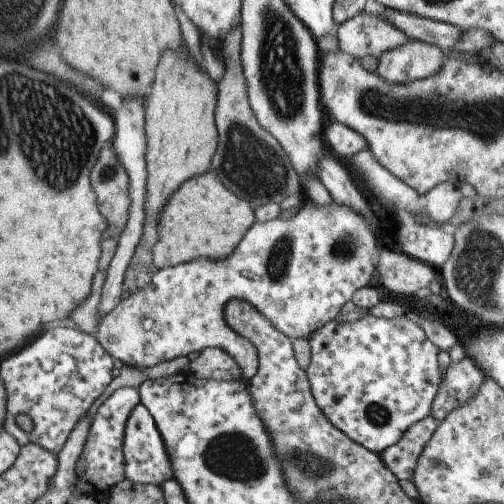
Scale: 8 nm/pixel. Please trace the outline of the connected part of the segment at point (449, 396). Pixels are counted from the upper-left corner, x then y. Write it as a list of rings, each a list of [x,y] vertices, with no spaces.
[[[468,355],[460,362],[451,362],[433,398],[429,414],[439,425],[454,409],[472,399],[486,379],[483,370]]]

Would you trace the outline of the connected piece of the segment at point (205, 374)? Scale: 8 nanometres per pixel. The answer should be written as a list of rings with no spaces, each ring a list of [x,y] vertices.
[[[206,347],[198,358],[191,361],[189,368],[198,379],[219,381],[238,379],[248,382],[248,379],[242,377],[241,368],[236,359],[218,347]]]

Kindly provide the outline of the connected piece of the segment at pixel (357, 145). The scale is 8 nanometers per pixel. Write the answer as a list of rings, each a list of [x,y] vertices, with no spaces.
[[[332,122],[325,130],[326,140],[324,143],[334,151],[337,158],[347,158],[359,153],[361,150],[368,148],[368,141],[363,134],[358,134],[355,130],[344,126],[343,124]]]

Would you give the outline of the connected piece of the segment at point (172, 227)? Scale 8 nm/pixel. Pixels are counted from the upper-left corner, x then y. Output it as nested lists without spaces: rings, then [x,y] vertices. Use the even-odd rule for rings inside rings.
[[[211,170],[184,181],[172,193],[159,214],[160,216],[157,218],[159,239],[153,246],[153,263],[158,270],[172,268],[180,263],[188,263],[200,257],[206,257],[213,261],[229,257],[247,230],[256,222],[255,211],[251,204],[225,187],[217,174]]]

